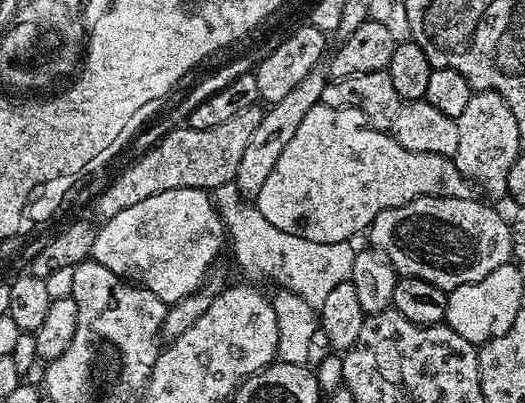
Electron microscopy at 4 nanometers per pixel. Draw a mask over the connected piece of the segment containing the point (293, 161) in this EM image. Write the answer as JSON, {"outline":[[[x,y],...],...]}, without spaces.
{"outline":[[[319,103],[304,115],[304,123],[300,123],[296,135],[292,135],[288,147],[284,147],[284,155],[276,159],[272,175],[268,175],[264,187],[260,187],[256,206],[268,222],[281,231],[317,243],[340,243],[354,239],[361,229],[362,232],[369,230],[380,211],[400,207],[421,197],[475,199],[476,185],[460,171],[460,167],[456,167],[453,157],[432,155],[428,151],[408,151],[408,147],[400,147],[389,132],[373,129],[359,109],[337,109]]]}

